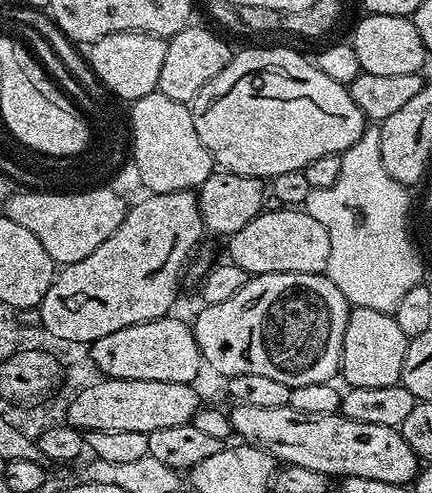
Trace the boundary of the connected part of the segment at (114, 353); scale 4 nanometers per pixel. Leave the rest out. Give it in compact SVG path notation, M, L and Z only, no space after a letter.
M175 315L123 327L90 344L93 365L104 378L130 379L131 381L171 381L172 383L194 382L193 378L203 371L203 360L192 326Z

